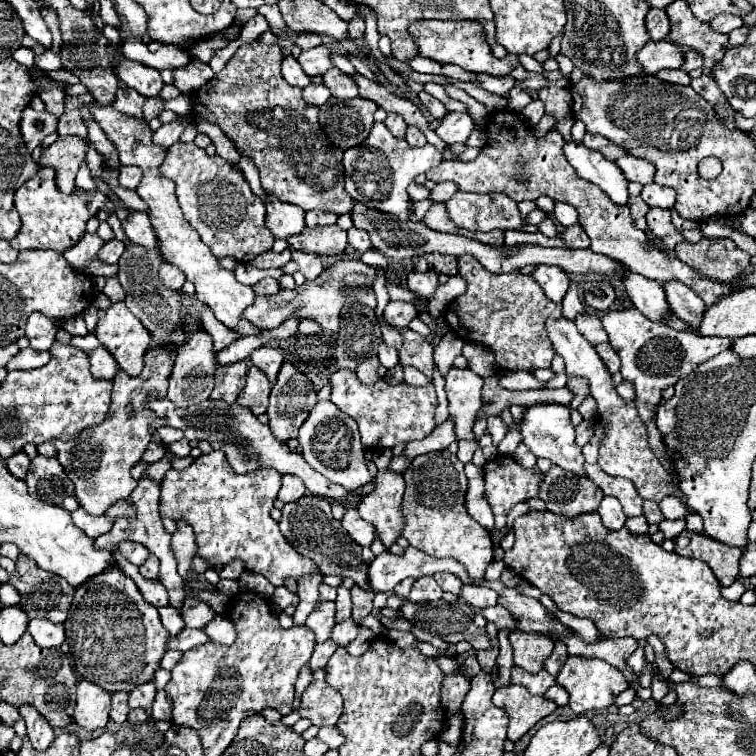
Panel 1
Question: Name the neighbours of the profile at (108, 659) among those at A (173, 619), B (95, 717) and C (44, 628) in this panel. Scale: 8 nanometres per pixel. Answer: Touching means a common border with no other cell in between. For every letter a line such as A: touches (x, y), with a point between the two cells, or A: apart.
A: touches (162, 622)
B: touches (96, 685)
C: touches (64, 633)

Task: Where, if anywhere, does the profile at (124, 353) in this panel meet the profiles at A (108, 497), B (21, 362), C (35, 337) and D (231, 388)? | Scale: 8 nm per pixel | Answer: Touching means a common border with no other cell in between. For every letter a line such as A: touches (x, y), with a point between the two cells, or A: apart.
A: touches (142, 366)
B: apart
C: apart
D: apart

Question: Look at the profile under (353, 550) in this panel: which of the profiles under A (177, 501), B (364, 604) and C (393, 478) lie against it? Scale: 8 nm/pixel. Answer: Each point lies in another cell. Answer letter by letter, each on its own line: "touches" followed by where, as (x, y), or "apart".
A: touches (297, 551)
B: touches (363, 589)
C: apart

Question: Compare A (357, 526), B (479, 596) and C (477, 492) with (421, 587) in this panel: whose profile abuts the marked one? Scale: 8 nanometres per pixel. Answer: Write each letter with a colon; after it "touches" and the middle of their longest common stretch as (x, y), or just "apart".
A: apart
B: apart
C: apart

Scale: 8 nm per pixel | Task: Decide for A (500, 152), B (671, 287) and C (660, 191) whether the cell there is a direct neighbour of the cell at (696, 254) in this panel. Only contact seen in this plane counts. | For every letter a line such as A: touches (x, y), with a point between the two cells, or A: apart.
A: touches (700, 273)
B: apart
C: apart

